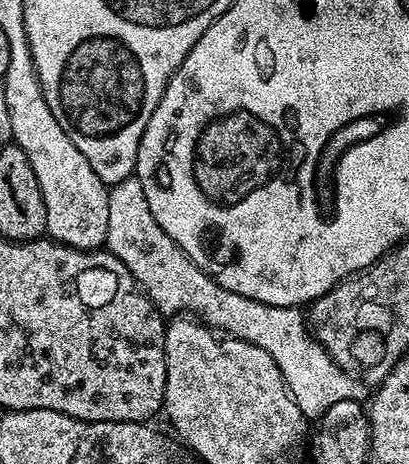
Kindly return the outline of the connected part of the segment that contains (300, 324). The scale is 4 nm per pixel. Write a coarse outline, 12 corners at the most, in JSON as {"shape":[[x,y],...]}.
{"shape":[[142,180],[114,184],[106,249],[161,314],[262,348],[305,419],[365,383],[297,307],[238,296],[162,232]]}

